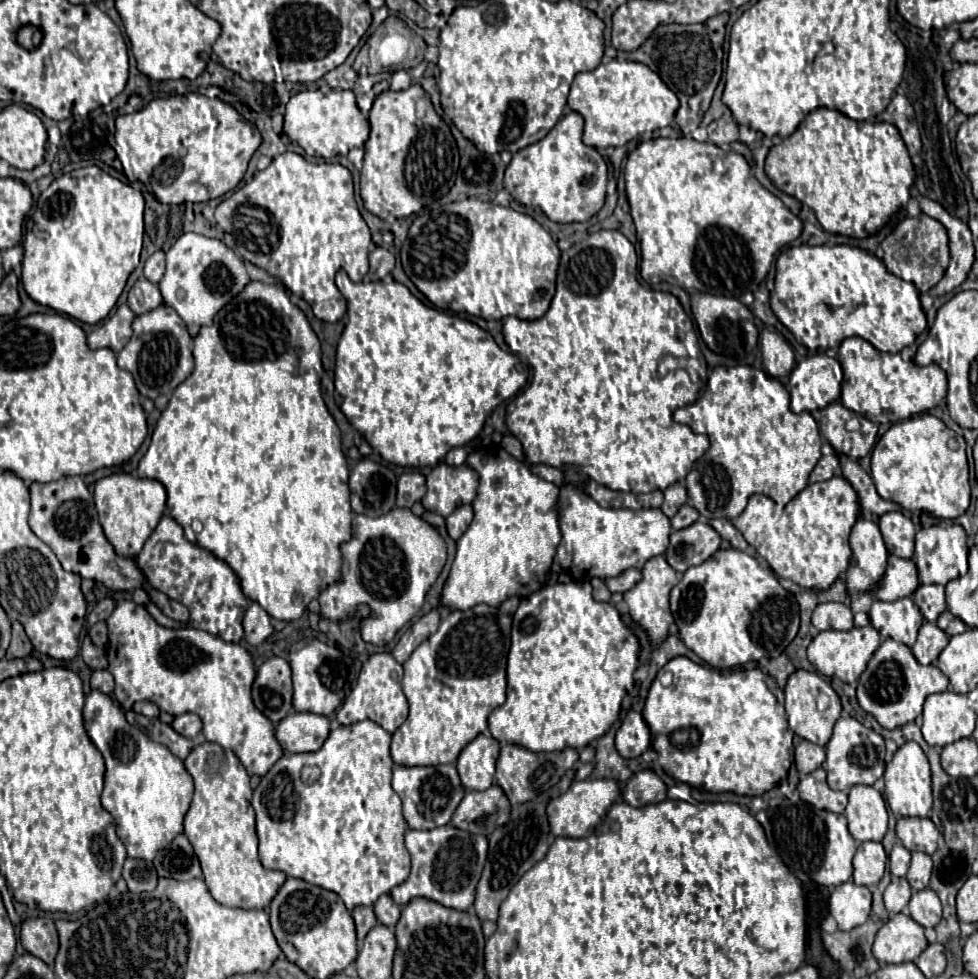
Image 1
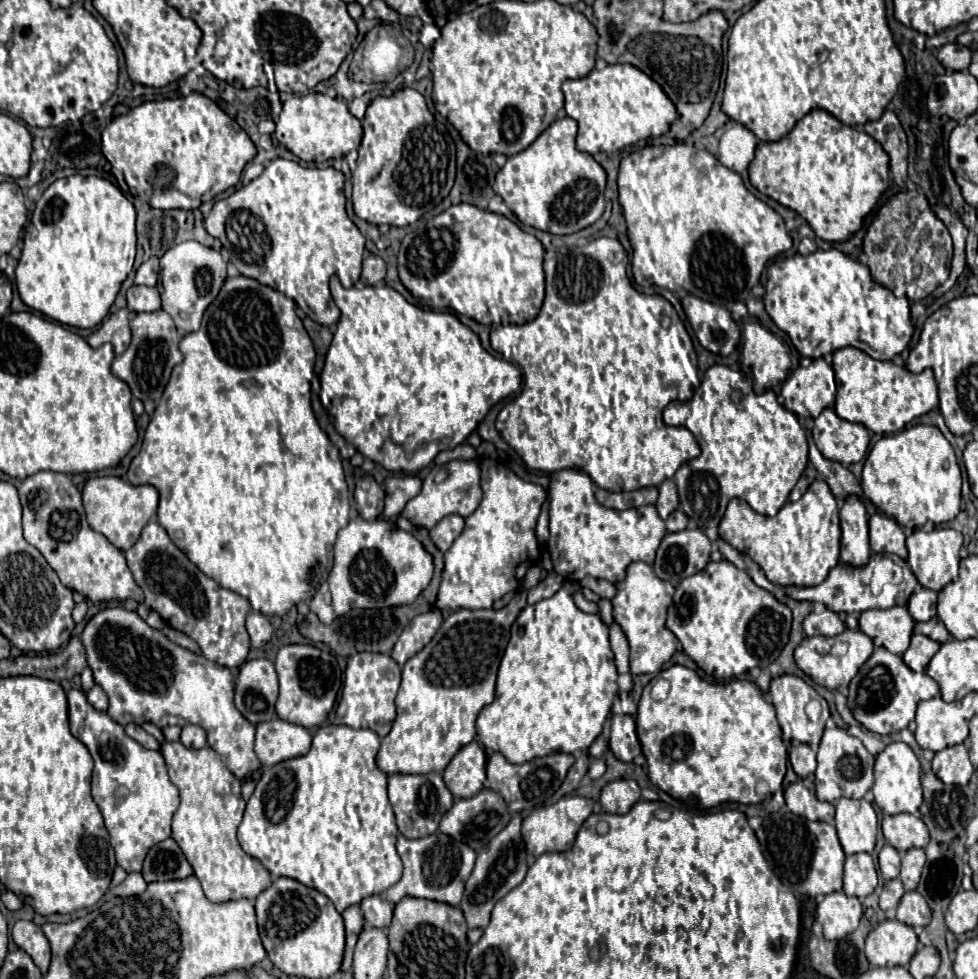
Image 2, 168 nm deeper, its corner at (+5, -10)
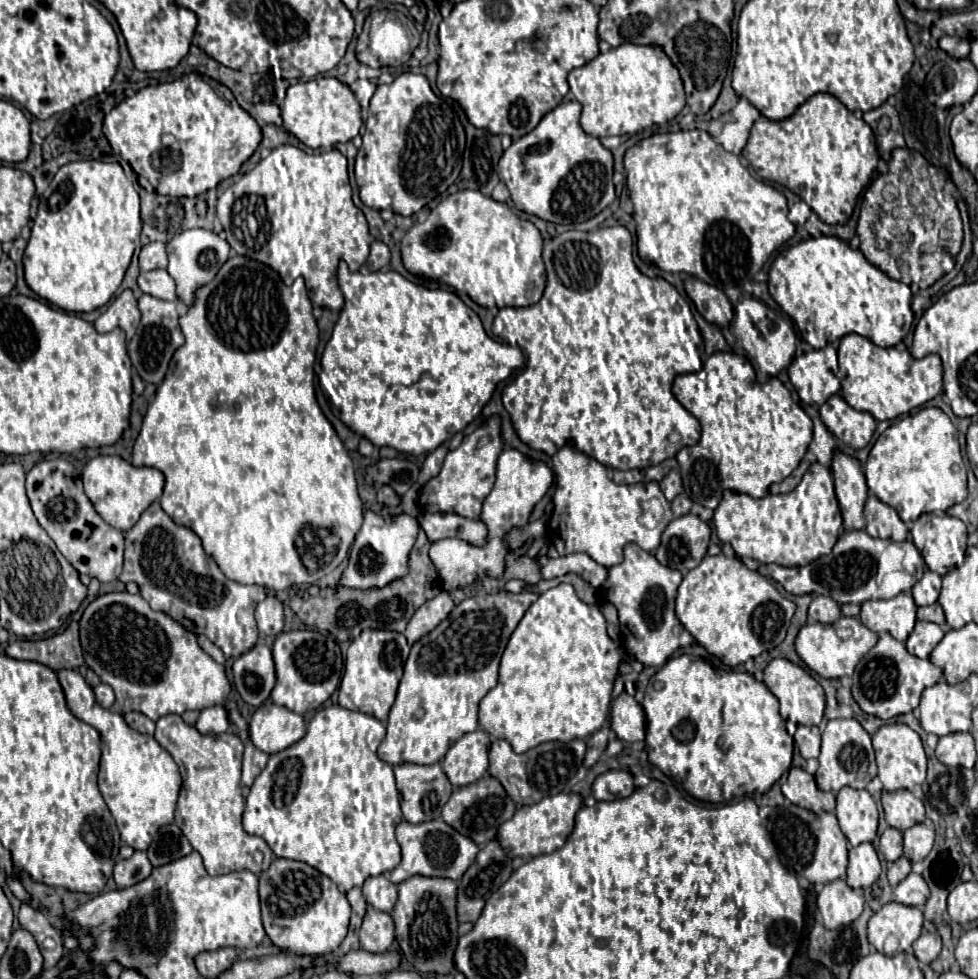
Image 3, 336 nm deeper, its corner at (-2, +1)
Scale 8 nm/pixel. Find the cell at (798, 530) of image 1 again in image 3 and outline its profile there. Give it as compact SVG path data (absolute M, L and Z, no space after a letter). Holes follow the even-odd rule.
M813 463L807 473L803 475L801 483L787 495L767 495L763 499L755 499L745 493L727 491L723 493L723 501L715 509L713 515L713 527L717 531L717 537L723 543L731 543L737 557L749 557L759 563L777 563L783 567L803 567L813 561L817 561L823 555L829 555L835 547L837 539L843 531L843 519L839 511L839 501L835 497L835 485L831 471L823 467L821 463Z

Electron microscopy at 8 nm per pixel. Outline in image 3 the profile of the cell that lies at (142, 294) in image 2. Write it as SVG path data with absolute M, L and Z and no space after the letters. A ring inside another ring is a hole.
M155 269L149 273L141 273L139 279L139 289L147 295L153 295L157 299L167 299L167 301L175 301L175 281L173 277L165 271L165 269Z

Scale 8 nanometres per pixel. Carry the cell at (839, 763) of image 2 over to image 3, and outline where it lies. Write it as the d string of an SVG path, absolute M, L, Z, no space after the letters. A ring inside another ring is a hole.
M831 719L827 721L827 727L821 737L821 755L819 755L819 769L815 773L815 781L819 789L837 793L839 789L853 787L853 789L865 789L865 785L877 775L877 763L875 753L871 745L869 733L861 727L855 719Z

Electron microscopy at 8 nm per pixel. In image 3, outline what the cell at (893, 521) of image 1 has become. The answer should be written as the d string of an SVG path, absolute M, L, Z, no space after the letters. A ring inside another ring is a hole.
M871 495L865 503L865 517L867 517L867 533L871 537L905 541L909 535L909 529L905 527L897 511L879 501L875 495Z

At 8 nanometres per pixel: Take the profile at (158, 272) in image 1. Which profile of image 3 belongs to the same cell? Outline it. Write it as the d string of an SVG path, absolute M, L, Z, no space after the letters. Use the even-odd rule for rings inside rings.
M149 243L139 253L139 267L141 271L153 271L153 269L165 269L167 267L167 253L165 243Z

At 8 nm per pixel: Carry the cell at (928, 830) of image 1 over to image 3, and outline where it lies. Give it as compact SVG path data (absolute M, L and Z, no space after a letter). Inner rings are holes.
M905 789L899 793L883 791L881 805L885 811L885 821L899 831L905 831L925 821L925 807L919 799L913 797L911 791L905 791Z

